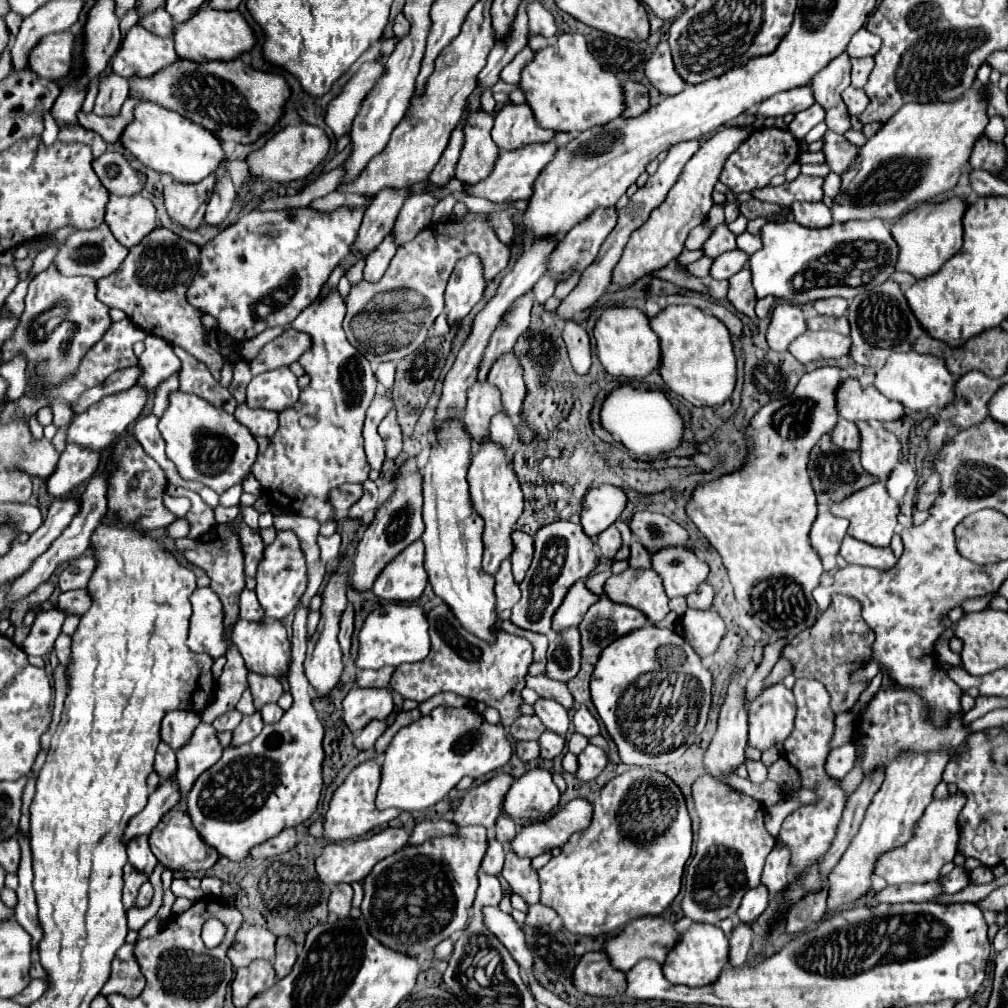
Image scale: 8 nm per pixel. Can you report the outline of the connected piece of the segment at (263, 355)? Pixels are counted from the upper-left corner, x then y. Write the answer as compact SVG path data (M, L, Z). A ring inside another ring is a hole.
M285 329L285 333L277 339L273 339L271 343L267 343L259 355L255 359L251 359L249 367L251 367L251 375L261 375L265 371L283 367L283 365L291 365L293 361L297 361L307 349L311 347L311 341L307 341L307 337L295 329Z

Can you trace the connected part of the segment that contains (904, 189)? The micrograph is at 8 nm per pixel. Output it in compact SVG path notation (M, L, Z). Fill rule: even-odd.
M977 79L969 93L953 101L903 105L861 149L855 169L841 179L841 193L833 199L833 219L899 219L911 205L949 191L969 163L977 139L985 133L989 95Z

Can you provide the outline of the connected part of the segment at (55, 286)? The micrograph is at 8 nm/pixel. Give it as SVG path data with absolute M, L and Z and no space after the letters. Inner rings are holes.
M51 265L29 283L25 311L19 317L19 325L13 335L1 347L1 363L7 363L17 355L25 355L28 383L24 396L39 400L46 397L47 390L58 387L59 382L76 373L85 353L101 341L109 325L109 307L97 299L95 281L91 281L91 277L63 277ZM53 309L63 309L65 315L47 315ZM34 372L44 378L45 391L40 396L37 396L39 392L31 390L33 383L30 376Z

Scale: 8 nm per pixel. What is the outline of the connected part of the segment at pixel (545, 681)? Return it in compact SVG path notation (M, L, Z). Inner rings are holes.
M527 675L527 687L531 687L533 691L539 693L539 697L545 697L545 699L555 699L557 703L561 703L565 709L573 709L575 707L575 697L573 693L569 691L567 683L563 681L555 681L555 679L549 679L545 675L539 675L539 677L533 677L533 675Z

